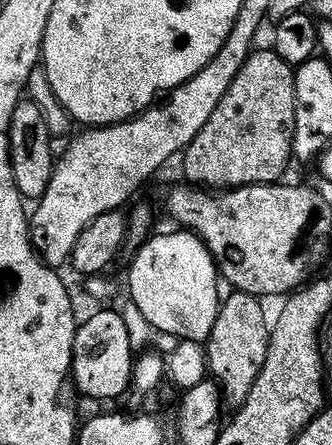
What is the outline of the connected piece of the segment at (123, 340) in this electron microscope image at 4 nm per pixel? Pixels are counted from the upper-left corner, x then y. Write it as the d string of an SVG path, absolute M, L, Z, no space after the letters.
M103 306L87 321L80 323L75 330L73 350L71 351L70 379L75 380L75 388L91 400L115 400L131 387L131 366L133 349L129 334L125 331L122 311L110 312Z

